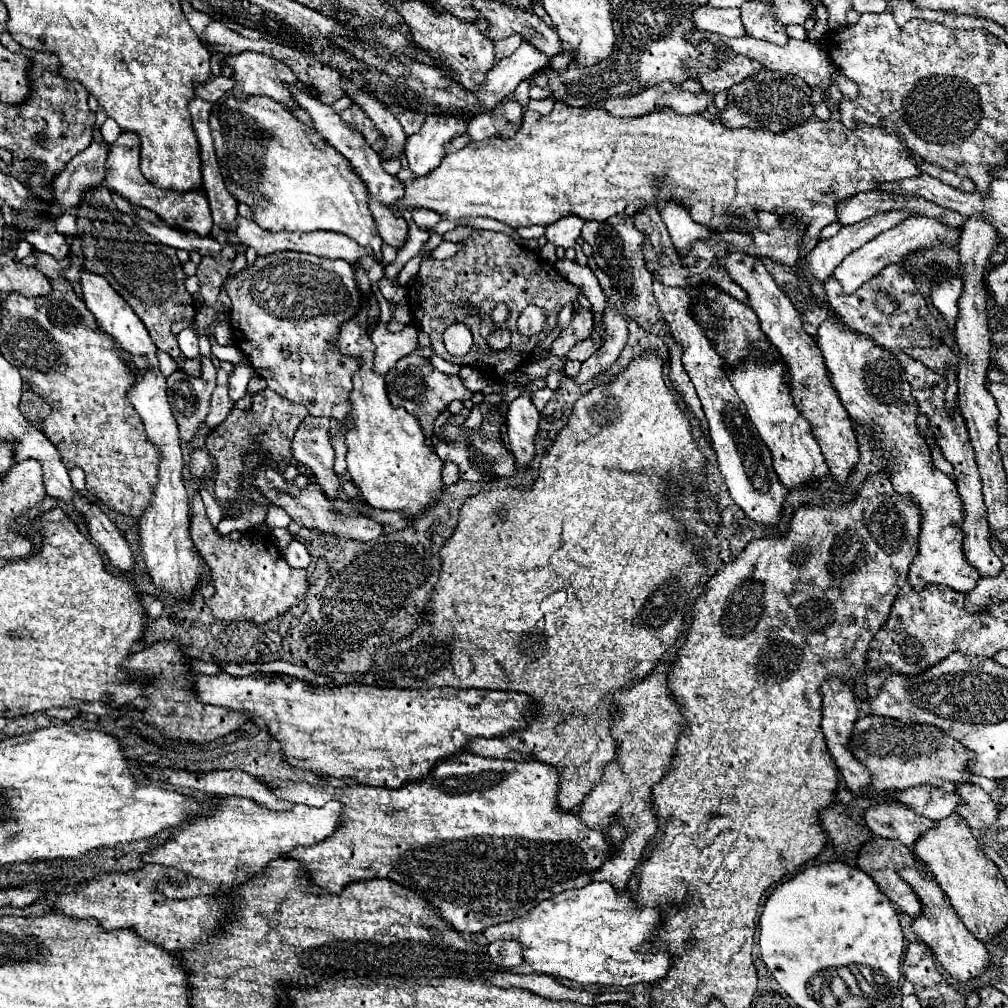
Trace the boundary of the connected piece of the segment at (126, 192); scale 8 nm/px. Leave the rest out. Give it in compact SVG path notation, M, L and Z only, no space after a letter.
M120 133L120 137L110 145L108 161L106 161L106 185L120 193L124 199L128 199L134 205L146 207L154 211L160 219L164 219L168 225L182 229L182 231L194 231L198 235L208 235L212 229L212 215L210 205L204 189L194 189L186 193L178 191L162 191L154 187L140 171L140 137L136 133Z

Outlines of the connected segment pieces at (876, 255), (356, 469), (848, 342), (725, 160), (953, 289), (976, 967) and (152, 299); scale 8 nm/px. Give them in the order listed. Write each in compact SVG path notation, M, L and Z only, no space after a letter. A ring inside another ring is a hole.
M908 217L906 221L902 221L900 225L880 233L878 237L874 237L872 241L868 241L866 245L862 245L860 249L852 251L836 269L834 269L834 277L842 283L844 293L852 293L856 291L864 281L872 279L874 275L878 275L886 265L898 263L904 255L908 255L908 251L916 251L916 247L928 247L928 243L932 243L932 239L936 239L936 235L944 235L944 239L956 239L960 237L960 231L952 231L948 227L944 227L942 223L936 223L936 219L924 219L924 217Z
M354 263L352 267L356 273L358 291L362 293L362 305L360 311L350 321L340 325L338 337L332 341L332 345L342 355L360 361L360 369L352 377L354 389L348 395L352 407L342 421L346 425L344 437L348 447L346 453L348 473L354 485L362 491L366 503L382 511L402 509L404 515L412 519L420 515L442 493L444 483L440 471L444 463L432 453L430 447L426 447L426 437L418 421L410 413L406 413L405 409L394 409L392 403L388 401L384 375L374 371L374 343L370 341L368 335L368 299L372 287L362 267L358 263Z
M828 311L830 315L820 323L816 341L824 351L824 359L832 375L832 385L836 387L848 415L854 421L868 425L870 431L876 433L874 437L884 449L886 463L896 465L890 471L894 489L898 493L912 495L912 499L922 509L920 547L910 565L908 577L912 587L922 589L928 583L936 583L962 593L972 591L976 587L976 581L980 579L980 573L968 563L962 551L964 513L960 495L954 481L934 465L932 451L916 427L916 417L920 411L902 365L886 347L878 345L868 335L846 327L836 311Z
M556 101L554 103L554 109L548 113L548 115L540 115L538 111L530 111L530 109L524 109L524 115L522 115L522 125L520 129L516 131L516 135L512 139L502 139L502 137L492 137L492 139L486 139L486 141L472 141L468 143L466 147L462 147L460 151L454 151L454 153L448 153L442 163L432 169L428 175L424 177L418 177L410 171L410 167L402 167L398 171L398 179L400 183L404 185L406 189L406 195L404 199L396 201L392 211L394 213L402 213L402 211L414 211L414 209L430 209L430 211L436 211L440 217L446 217L450 221L462 221L466 223L466 219L476 219L476 217L490 217L490 219L496 219L504 225L510 225L514 229L518 227L528 227L530 223L540 223L540 225L550 225L554 221L558 221L560 217L564 215L580 215L582 219L596 219L596 221L606 221L608 217L616 215L616 213L628 213L628 215L634 215L638 211L642 211L644 207L648 205L654 205L656 207L656 199L654 199L654 191L652 191L652 181L656 175L666 175L666 195L668 197L674 197L678 199L680 203L684 203L690 211L692 211L692 217L698 219L698 223L706 225L706 227L714 227L716 231L726 231L730 227L730 221L728 217L734 217L734 219L740 219L744 221L748 227L754 227L754 221L758 223L758 219L754 219L754 213L756 211L796 211L800 221L804 221L807 225L806 235L802 239L802 253L800 253L800 259L798 261L804 261L806 255L814 249L820 240L820 232L822 227L830 225L830 223L836 223L836 205L838 201L846 201L850 197L854 197L856 193L860 191L882 191L880 185L886 183L886 181L900 181L900 179L906 179L906 177L918 177L922 171L918 167L918 161L916 161L916 155L908 149L908 145L900 139L898 133L890 133L890 131L884 131L882 127L870 127L870 125L860 125L858 129L848 129L844 127L842 121L836 121L836 119L828 119L828 121L808 121L804 123L802 127L798 129L792 129L792 131L784 131L784 133L770 133L770 131L760 131L760 129L726 129L722 123L718 121L708 121L700 115L678 115L674 111L656 111L656 113L650 113L650 115L644 115L644 117L626 117L626 119L616 119L608 113L604 113L602 109L598 107L570 107L566 103L560 103Z
M948 279L936 285L930 293L934 307L946 317L950 327L954 327L958 319L958 299L962 295L962 279Z
M904 867L900 871L900 877L906 879L912 889L916 891L916 895L920 897L922 905L924 905L924 915L920 915L918 919L914 919L912 923L912 931L932 949L932 953L936 955L938 963L954 977L954 979L960 979L960 981L968 981L972 977L978 977L986 971L988 967L988 961L990 961L990 955L984 947L982 941L978 941L968 929L966 925L958 919L956 911L952 909L948 897L944 895L944 891L938 887L936 881L930 881L928 877L922 875L920 869L916 867Z
M100 185L100 189L94 189L86 195L86 199L80 201L80 207L94 207L96 215L78 215L78 233L86 239L84 245L84 267L92 273L98 273L110 281L110 285L128 301L128 305L134 309L134 313L142 319L146 325L152 341L158 349L172 355L180 365L180 369L188 375L198 377L200 375L200 357L186 359L178 347L176 337L170 333L172 323L176 321L194 321L194 301L192 295L184 287L184 271L182 263L176 257L176 249L162 245L162 243L142 243L136 241L136 225L126 213L116 213L116 205L112 203L108 187ZM82 219L92 221L104 221L104 223L122 223L112 229L112 225L90 225L82 223Z

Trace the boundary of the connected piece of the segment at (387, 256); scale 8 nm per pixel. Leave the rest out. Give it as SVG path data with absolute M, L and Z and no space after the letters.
M382 243L382 259L380 259L380 263L382 263L382 265L390 265L390 263L396 259L396 255L398 255L400 249L402 249L402 247L394 247L394 245Z

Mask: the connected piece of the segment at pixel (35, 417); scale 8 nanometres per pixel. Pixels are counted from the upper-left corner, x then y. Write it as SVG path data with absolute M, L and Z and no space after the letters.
M26 391L22 395L22 415L30 421L30 423L42 423L48 415L52 413L52 407L34 391Z

